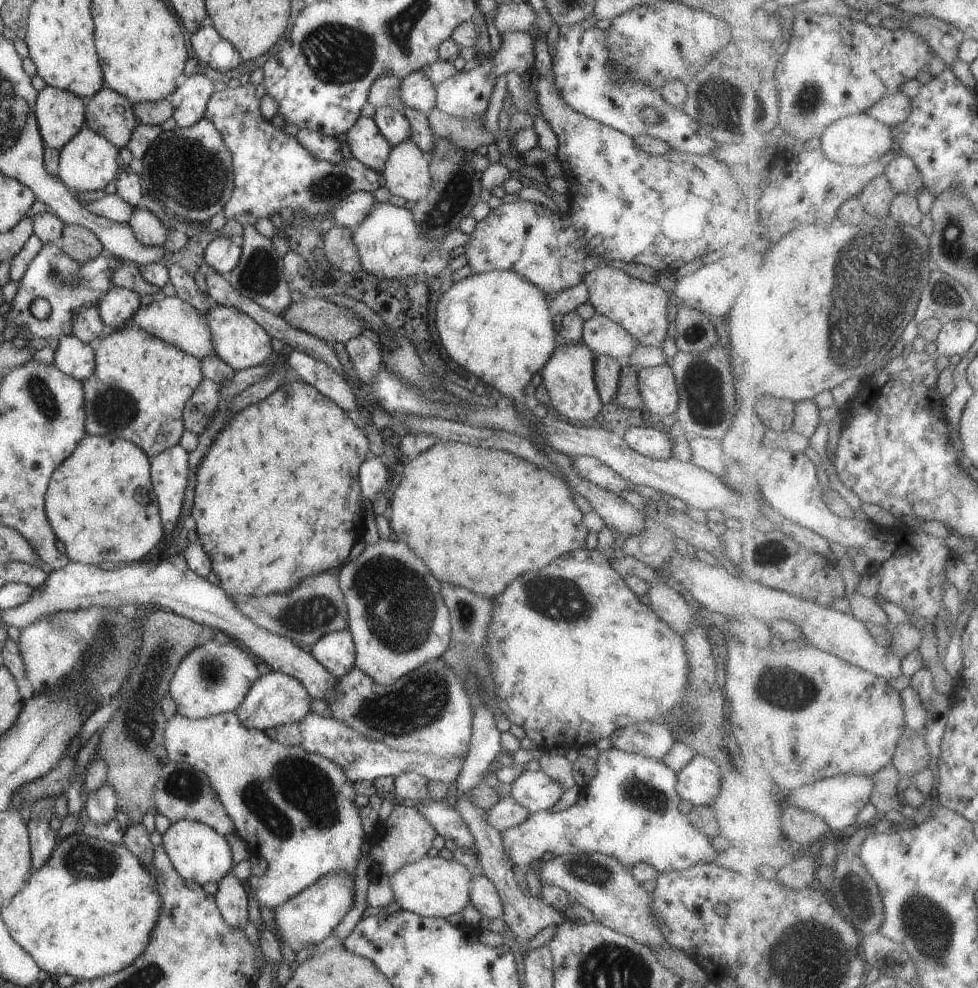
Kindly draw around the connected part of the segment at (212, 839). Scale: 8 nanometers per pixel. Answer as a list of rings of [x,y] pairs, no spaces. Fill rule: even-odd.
[[[179,820],[172,823],[162,835],[162,846],[174,866],[174,870],[184,880],[198,885],[214,882],[218,884],[226,874],[230,874],[233,866],[232,853],[228,841],[223,834],[206,826],[204,823]]]

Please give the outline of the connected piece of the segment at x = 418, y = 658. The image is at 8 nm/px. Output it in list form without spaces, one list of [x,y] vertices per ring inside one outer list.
[[[394,536],[386,540],[379,539],[375,544],[368,544],[365,546],[364,552],[358,558],[348,560],[348,564],[344,564],[338,572],[339,587],[344,595],[344,602],[346,603],[348,613],[348,630],[353,636],[355,644],[355,667],[365,672],[374,682],[382,686],[388,686],[395,680],[400,680],[402,676],[410,674],[416,668],[420,668],[422,664],[428,664],[430,660],[441,658],[442,654],[448,650],[451,640],[451,622],[450,612],[440,593],[440,582],[436,580],[430,569],[416,556],[415,552],[405,543],[399,541]]]

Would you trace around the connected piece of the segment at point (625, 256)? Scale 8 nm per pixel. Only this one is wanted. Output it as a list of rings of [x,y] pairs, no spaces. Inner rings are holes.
[[[542,32],[535,44],[530,84],[536,92],[538,110],[550,124],[559,143],[556,156],[565,170],[564,179],[570,184],[566,194],[570,208],[565,214],[558,214],[546,206],[518,200],[512,204],[500,204],[491,210],[489,216],[476,224],[464,248],[467,264],[473,273],[492,270],[516,272],[548,295],[579,284],[585,278],[584,272],[597,257],[607,262],[643,264],[654,269],[656,274],[673,274],[693,260],[704,260],[712,250],[722,246],[732,248],[730,240],[735,236],[736,216],[730,214],[736,212],[734,208],[742,196],[730,188],[730,184],[734,184],[730,168],[712,156],[692,155],[674,148],[662,155],[647,154],[630,136],[574,112],[554,88],[549,48],[549,40]]]

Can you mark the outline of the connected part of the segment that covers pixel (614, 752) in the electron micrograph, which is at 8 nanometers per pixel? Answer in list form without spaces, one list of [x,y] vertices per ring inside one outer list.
[[[613,747],[604,752],[600,751],[596,765],[596,776],[582,788],[580,798],[574,806],[562,812],[546,810],[531,813],[522,824],[499,832],[510,862],[530,867],[540,862],[546,852],[550,852],[553,857],[599,853],[616,858],[630,870],[634,864],[645,863],[658,873],[687,870],[694,864],[723,862],[724,855],[716,852],[710,833],[698,829],[696,823],[690,822],[688,816],[678,809],[681,799],[675,786],[677,774],[663,761],[622,752]]]

